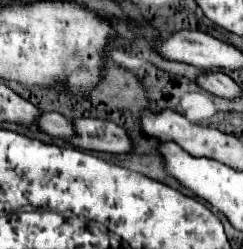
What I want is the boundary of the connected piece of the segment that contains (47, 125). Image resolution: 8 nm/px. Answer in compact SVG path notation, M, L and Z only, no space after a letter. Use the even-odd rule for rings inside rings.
M40 112L40 116L36 118L36 128L56 138L72 134L72 124L68 122L68 118L56 112Z

